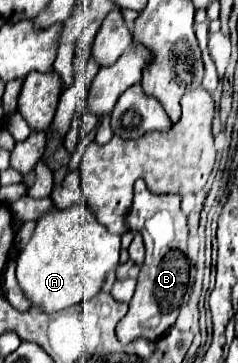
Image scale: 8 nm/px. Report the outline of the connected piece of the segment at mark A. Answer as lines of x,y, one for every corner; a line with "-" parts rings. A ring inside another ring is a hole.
85,203
71,205
69,209
51,209
45,215
41,215
35,223
37,225
31,239
25,247
21,247
17,255
17,281
31,305
39,305
45,313
55,313
97,295
101,291
105,275
109,271
115,271
115,267
119,265
119,235
109,233
107,227
95,219
95,215

